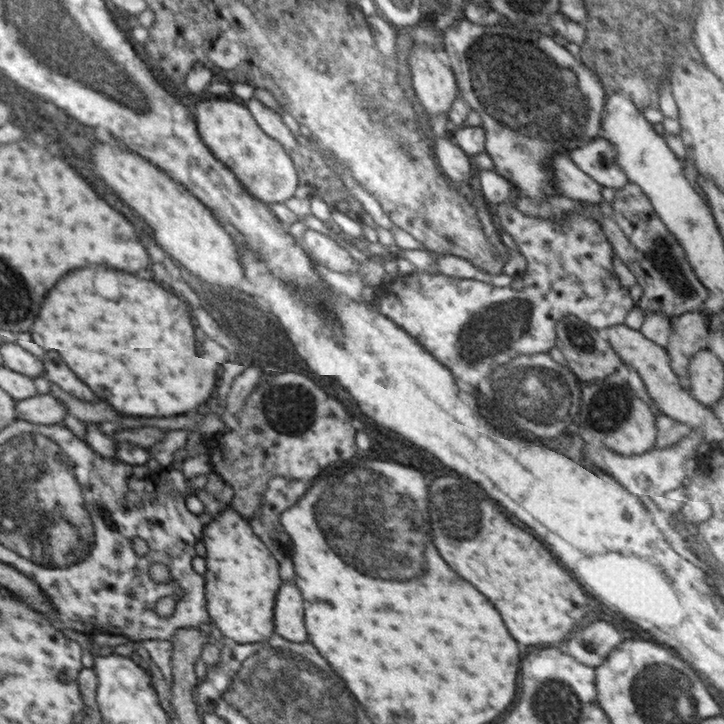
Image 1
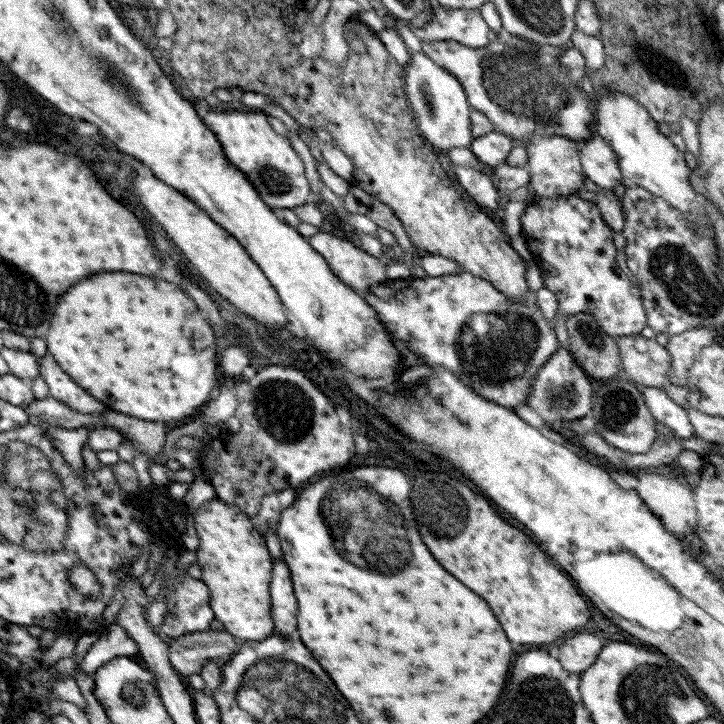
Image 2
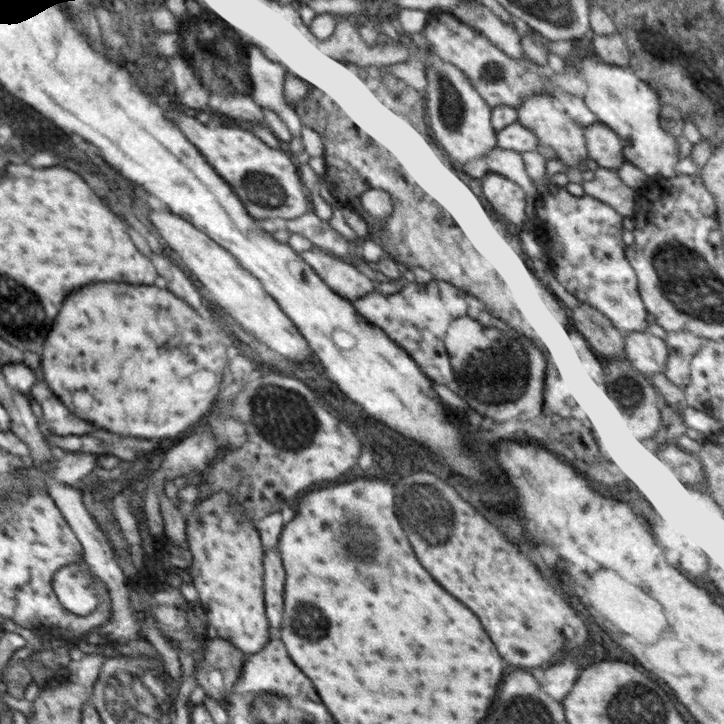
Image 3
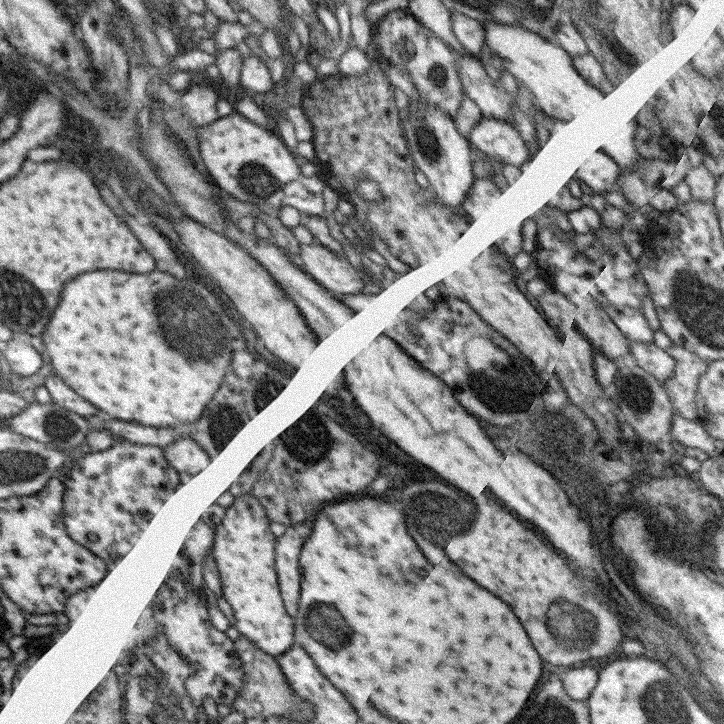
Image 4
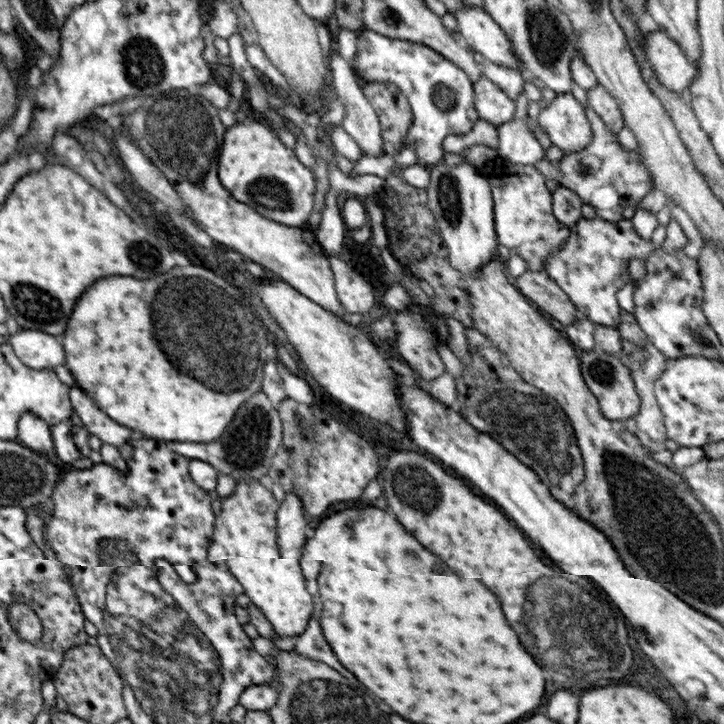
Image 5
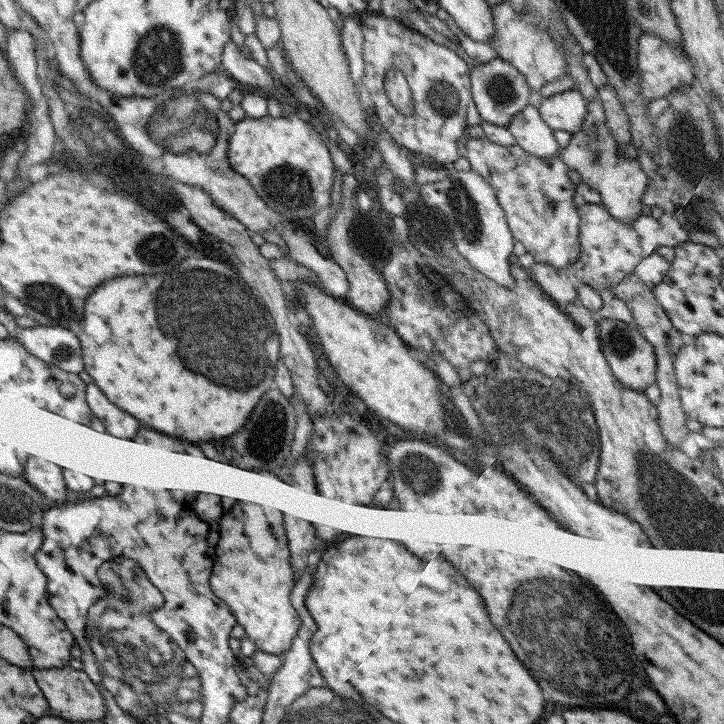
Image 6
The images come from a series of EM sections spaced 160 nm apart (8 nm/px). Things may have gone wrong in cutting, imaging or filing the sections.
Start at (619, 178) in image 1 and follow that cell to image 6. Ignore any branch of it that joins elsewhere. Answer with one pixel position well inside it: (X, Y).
(565, 111)

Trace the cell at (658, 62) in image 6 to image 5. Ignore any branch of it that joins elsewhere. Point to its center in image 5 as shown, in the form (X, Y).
(669, 62)

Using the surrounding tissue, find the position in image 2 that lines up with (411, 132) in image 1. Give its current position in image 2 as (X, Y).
(422, 135)

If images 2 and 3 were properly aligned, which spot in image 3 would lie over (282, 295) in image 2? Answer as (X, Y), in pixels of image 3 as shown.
(274, 302)

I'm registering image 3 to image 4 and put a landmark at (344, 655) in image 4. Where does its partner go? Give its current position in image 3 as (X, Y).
(324, 651)

